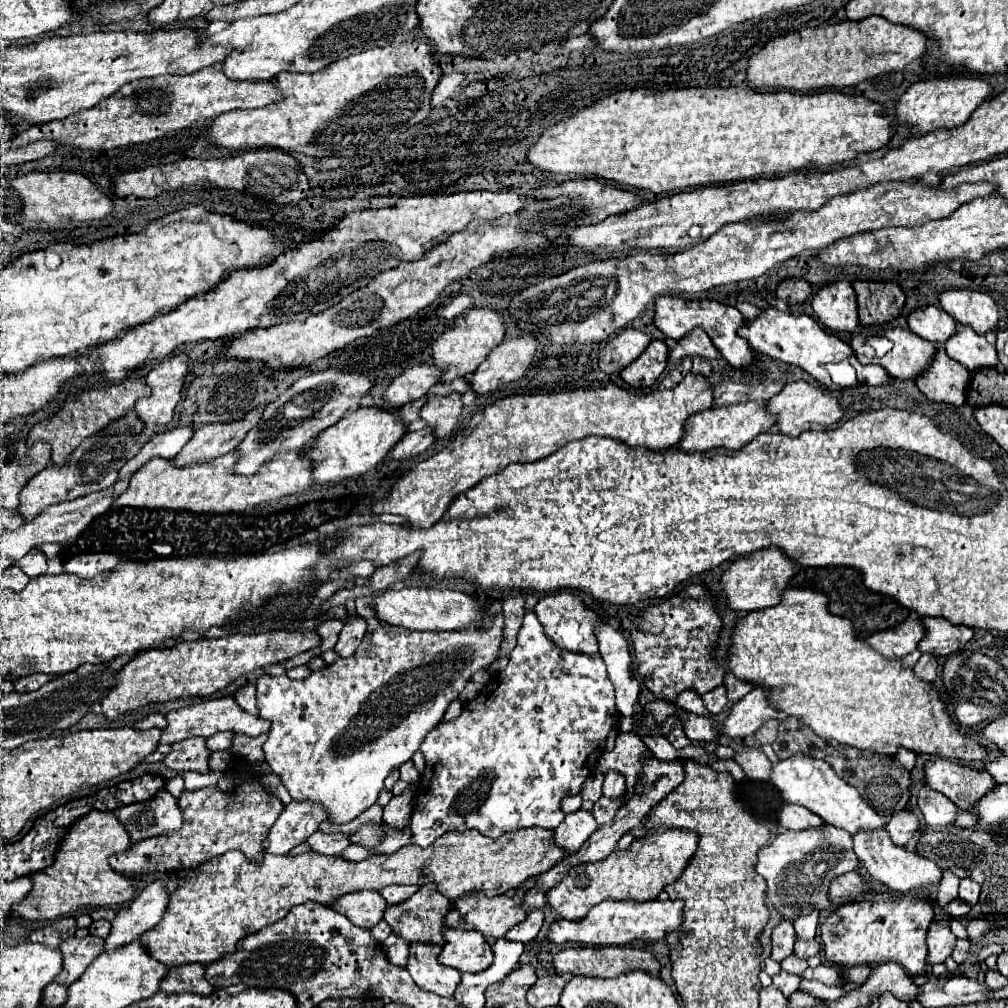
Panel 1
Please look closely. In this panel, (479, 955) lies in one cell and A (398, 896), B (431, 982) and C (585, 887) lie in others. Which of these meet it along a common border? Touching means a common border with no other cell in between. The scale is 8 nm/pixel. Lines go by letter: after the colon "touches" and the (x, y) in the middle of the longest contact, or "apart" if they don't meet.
A: apart
B: touches (444, 964)
C: apart

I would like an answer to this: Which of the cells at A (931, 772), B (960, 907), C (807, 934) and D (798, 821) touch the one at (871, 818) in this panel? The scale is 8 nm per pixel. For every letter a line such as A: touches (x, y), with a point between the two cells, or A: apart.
A: apart
B: apart
C: apart
D: touches (815, 813)

